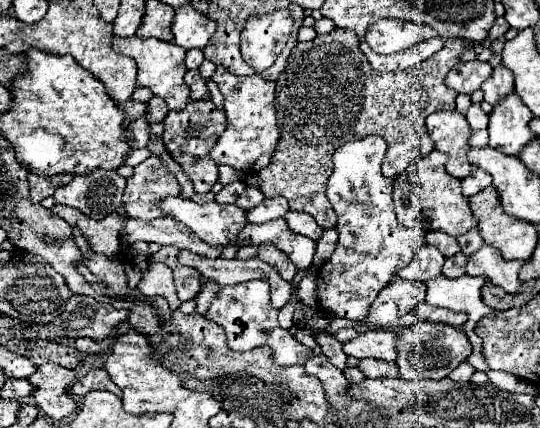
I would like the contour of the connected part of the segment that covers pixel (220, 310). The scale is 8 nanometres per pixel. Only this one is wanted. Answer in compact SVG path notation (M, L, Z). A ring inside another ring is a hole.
M248 280L234 286L220 286L220 292L216 300L212 300L206 318L224 328L228 346L232 350L244 352L256 346L270 346L276 364L284 366L306 364L306 360L312 358L310 350L304 344L294 340L288 330L282 330L278 326L278 310L270 304L270 286L266 280Z

